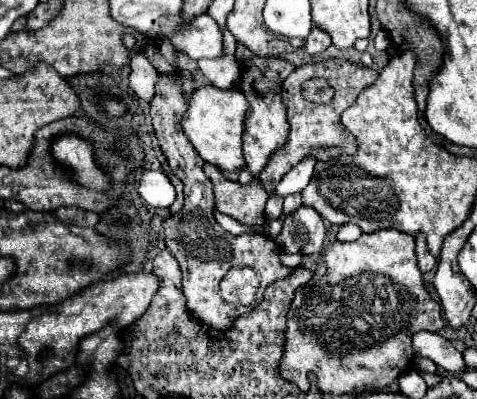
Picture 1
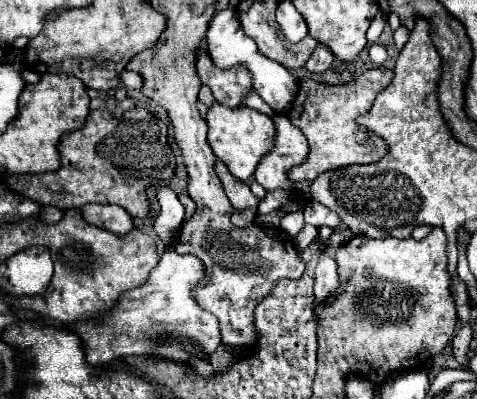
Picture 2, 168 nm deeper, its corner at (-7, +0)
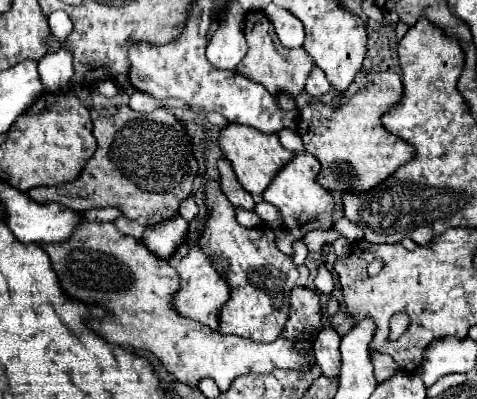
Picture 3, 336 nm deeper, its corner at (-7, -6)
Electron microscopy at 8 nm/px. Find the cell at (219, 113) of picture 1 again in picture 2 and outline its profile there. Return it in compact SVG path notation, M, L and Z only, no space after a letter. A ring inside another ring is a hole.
M214 102L208 108L206 114L206 122L208 122L208 144L212 148L212 152L218 156L218 160L222 160L230 174L240 178L242 182L250 180L254 176L254 170L258 166L258 162L270 152L270 148L274 146L274 132L276 126L272 122L272 118L252 110L252 108L224 108L218 102Z

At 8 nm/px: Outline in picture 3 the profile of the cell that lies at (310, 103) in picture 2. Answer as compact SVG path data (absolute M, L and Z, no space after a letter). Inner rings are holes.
M380 72L374 80L358 90L344 106L334 108L322 100L308 102L300 110L298 134L304 142L304 148L320 160L320 172L316 182L326 190L338 192L366 192L374 188L384 178L388 178L400 164L410 160L412 148L404 140L386 132L380 124L380 116L392 108L402 96L402 80L394 72Z

